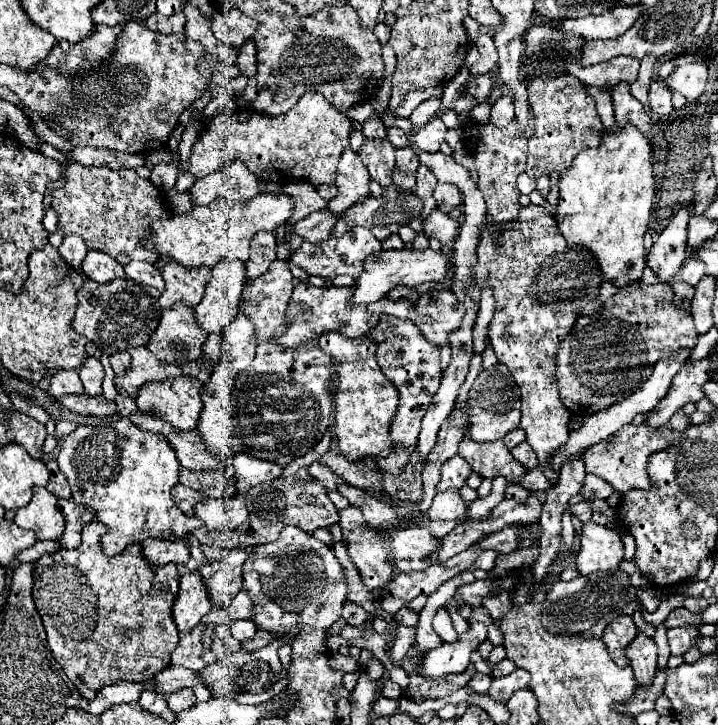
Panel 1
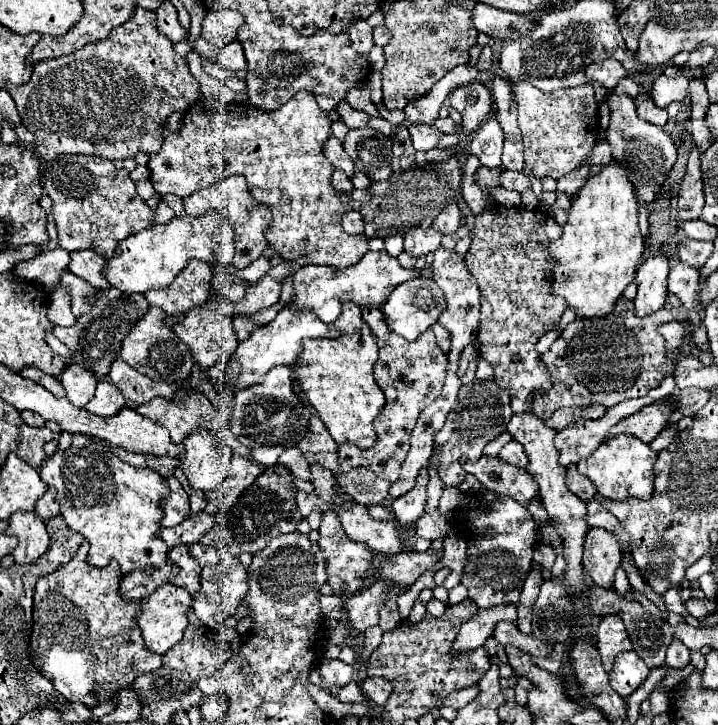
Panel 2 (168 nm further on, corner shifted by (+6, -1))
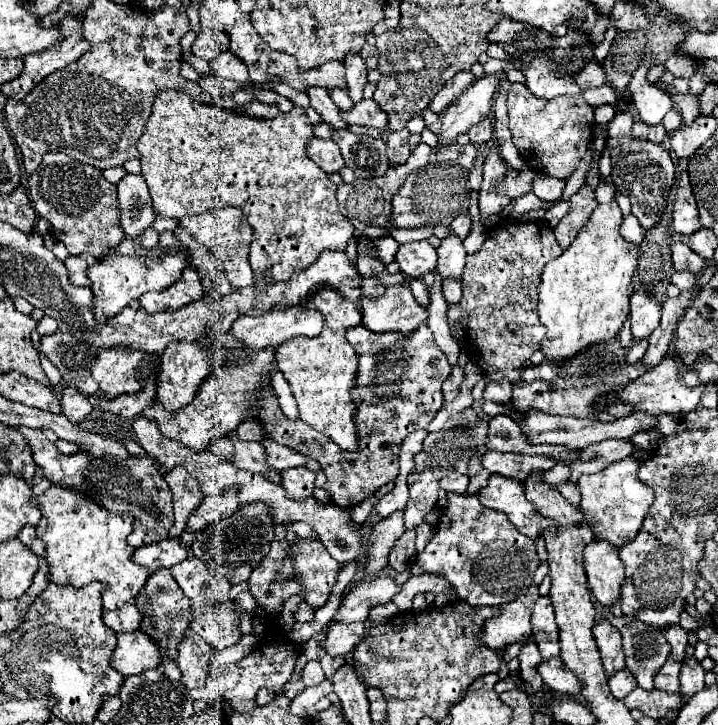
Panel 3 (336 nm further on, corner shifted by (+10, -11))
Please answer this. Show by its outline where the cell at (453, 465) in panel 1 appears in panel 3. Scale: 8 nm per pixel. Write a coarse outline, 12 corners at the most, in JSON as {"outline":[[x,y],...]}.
{"outline":[[453,474],[439,486],[445,492],[467,492],[469,476]]}

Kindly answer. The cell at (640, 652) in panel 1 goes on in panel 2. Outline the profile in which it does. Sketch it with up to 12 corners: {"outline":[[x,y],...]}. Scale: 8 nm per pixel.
{"outline":[[635,650],[617,654],[609,682],[629,696],[649,676],[649,666]]}

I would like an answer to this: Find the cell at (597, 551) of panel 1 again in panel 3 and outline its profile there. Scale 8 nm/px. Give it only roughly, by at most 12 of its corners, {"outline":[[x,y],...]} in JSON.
{"outline":[[595,540],[585,548],[589,588],[603,606],[621,596],[619,548]]}

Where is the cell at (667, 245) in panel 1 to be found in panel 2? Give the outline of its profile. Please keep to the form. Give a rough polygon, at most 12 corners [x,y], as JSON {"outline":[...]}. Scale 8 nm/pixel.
{"outline":[[669,256],[639,264],[635,312],[647,316],[667,300]]}

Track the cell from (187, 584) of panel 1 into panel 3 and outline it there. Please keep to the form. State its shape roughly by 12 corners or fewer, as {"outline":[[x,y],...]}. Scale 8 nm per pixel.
{"outline":[[143,632],[117,636],[109,660],[123,678],[161,664]]}

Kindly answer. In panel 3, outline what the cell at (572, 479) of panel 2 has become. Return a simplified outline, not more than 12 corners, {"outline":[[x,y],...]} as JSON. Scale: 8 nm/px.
{"outline":[[557,464],[545,472],[547,484],[563,484],[569,478],[569,466]]}

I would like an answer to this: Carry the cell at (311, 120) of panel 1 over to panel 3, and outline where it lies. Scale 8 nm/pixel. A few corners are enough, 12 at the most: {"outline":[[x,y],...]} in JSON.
{"outline":[[157,92],[153,212],[237,206],[255,288],[345,250],[337,184],[275,118]]}

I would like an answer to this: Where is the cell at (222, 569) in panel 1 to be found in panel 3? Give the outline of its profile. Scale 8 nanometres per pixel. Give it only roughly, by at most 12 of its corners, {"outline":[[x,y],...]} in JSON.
{"outline":[[193,554],[171,568],[213,654],[243,634],[231,584]]}

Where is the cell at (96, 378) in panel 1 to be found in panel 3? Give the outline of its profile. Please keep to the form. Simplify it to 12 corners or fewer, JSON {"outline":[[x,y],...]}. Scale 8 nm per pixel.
{"outline":[[65,388],[61,412],[81,424],[93,406],[77,388]]}

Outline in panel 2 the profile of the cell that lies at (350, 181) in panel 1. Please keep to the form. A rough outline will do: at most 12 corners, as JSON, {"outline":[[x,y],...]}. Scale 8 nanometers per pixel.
{"outline":[[335,136],[325,142],[325,156],[349,178],[355,172],[353,160],[345,154]]}

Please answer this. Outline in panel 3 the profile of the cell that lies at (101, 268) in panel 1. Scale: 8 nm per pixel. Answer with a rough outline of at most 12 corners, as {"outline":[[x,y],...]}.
{"outline":[[91,254],[65,260],[67,276],[75,286],[89,286],[87,268],[97,262]]}

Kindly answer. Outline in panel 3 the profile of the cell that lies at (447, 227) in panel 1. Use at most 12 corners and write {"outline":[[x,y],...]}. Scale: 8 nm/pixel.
{"outline":[[427,242],[401,244],[395,262],[401,272],[421,278],[437,266]]}

